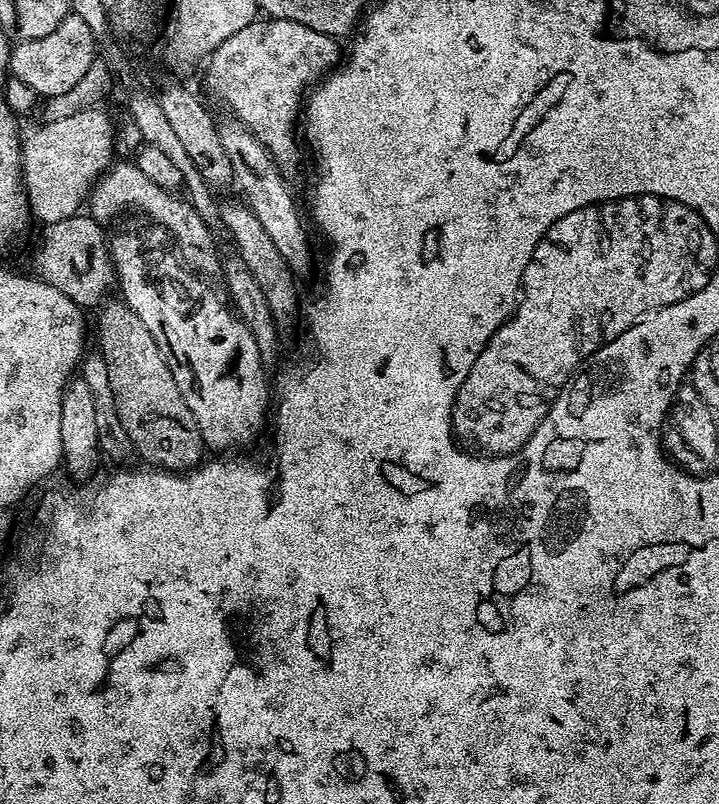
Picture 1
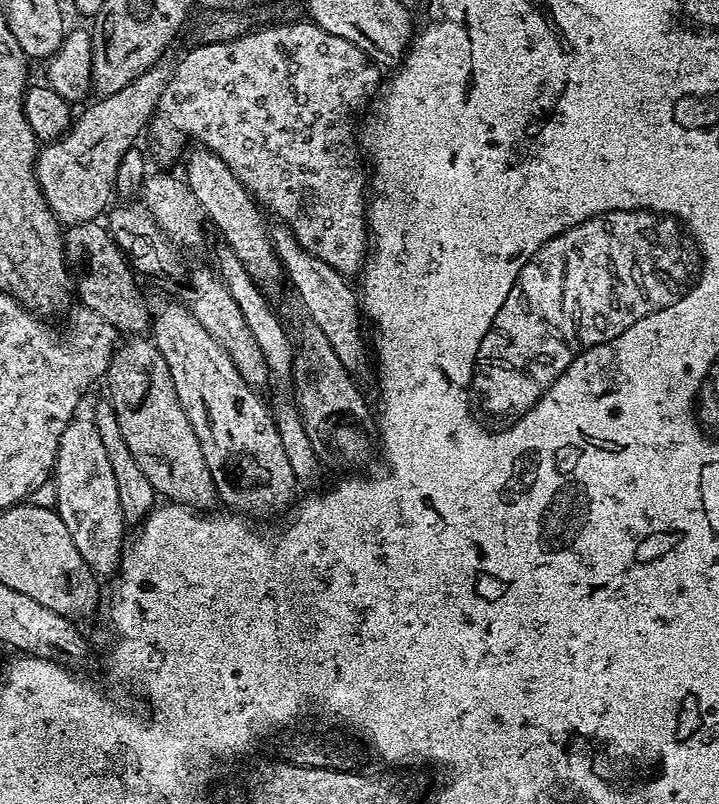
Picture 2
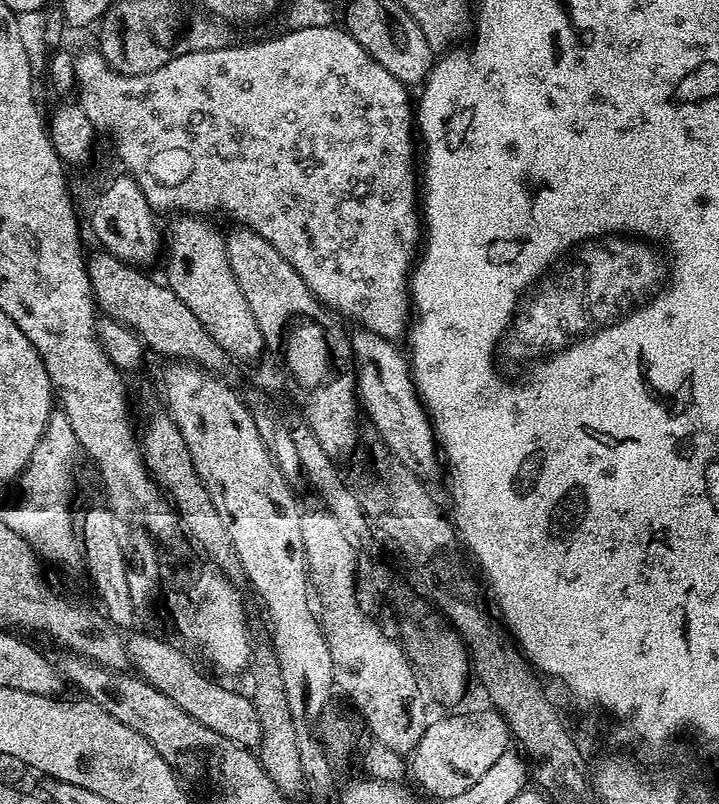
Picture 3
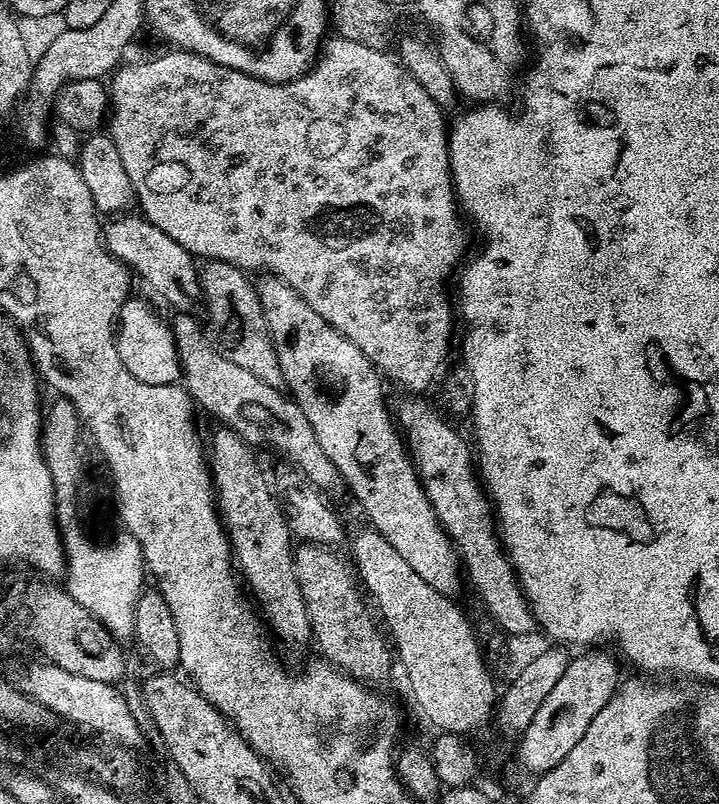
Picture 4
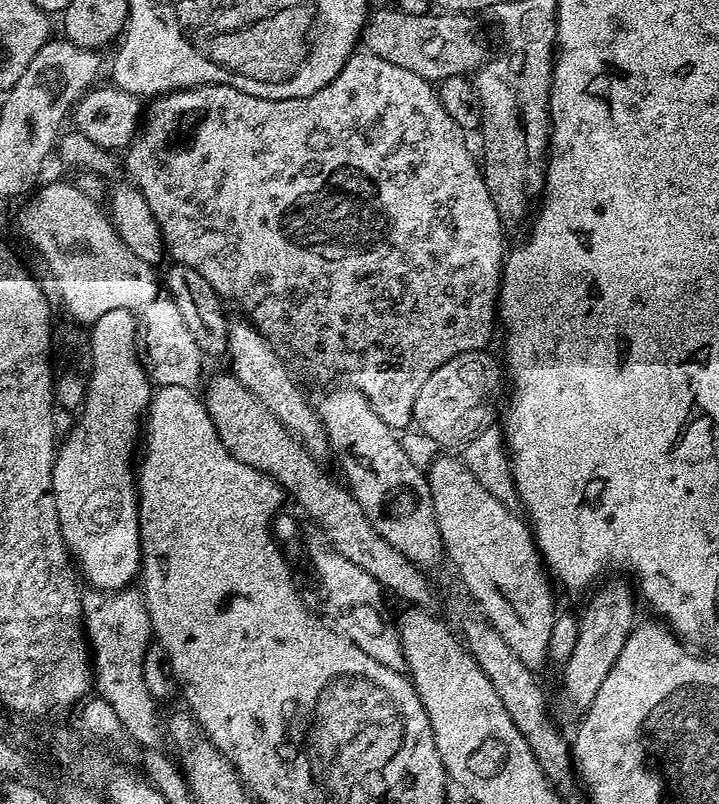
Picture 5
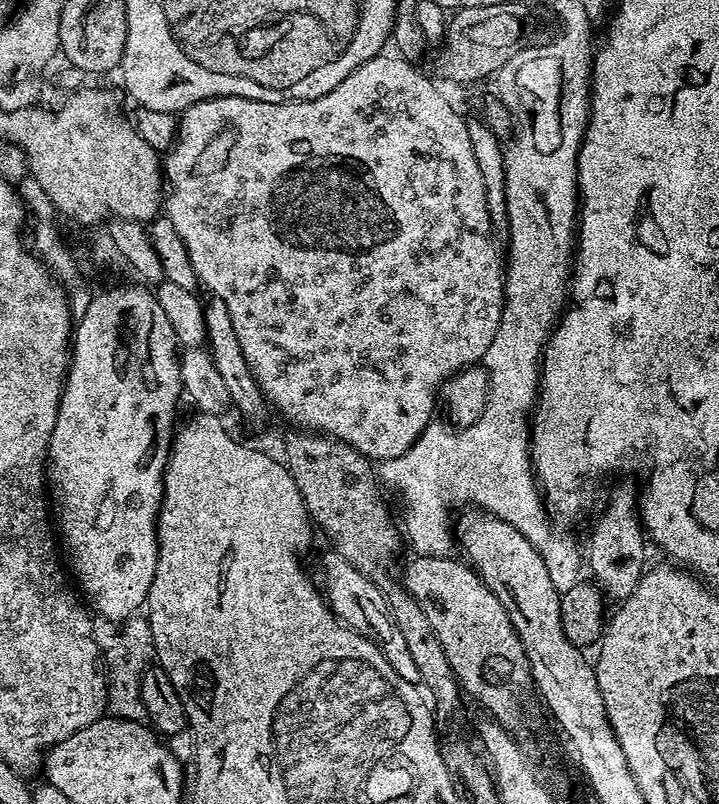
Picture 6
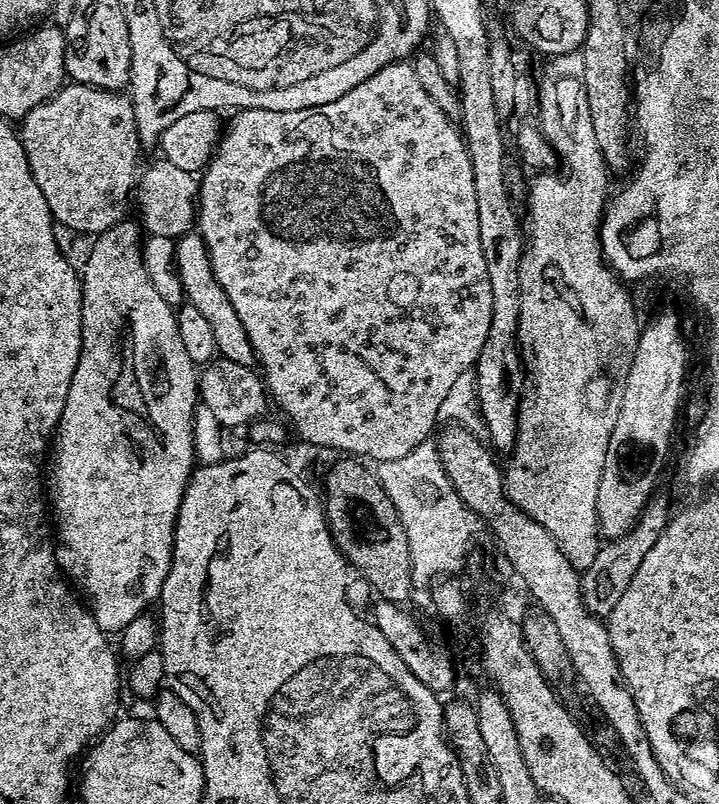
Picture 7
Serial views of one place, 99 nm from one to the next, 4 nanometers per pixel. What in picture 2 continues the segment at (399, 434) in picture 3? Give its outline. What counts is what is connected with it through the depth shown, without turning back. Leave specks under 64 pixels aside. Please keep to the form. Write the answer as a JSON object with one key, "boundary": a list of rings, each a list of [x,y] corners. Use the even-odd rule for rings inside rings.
{"boundary":[[[276,226],[271,229],[272,247],[276,249],[276,256],[280,259],[283,273],[292,279],[292,284],[296,287],[296,296],[300,299],[300,304],[305,308],[307,319],[313,320],[318,326],[318,330],[322,330],[322,334],[326,334],[326,338],[330,338],[330,346],[334,346],[334,354],[338,354],[338,362],[342,362],[342,366],[346,366],[346,370],[353,374],[364,372],[368,368],[368,360],[370,364],[370,348],[364,345],[364,332],[366,336],[366,328],[362,323],[362,312],[358,307],[358,296],[352,288],[347,284],[345,273],[334,270],[334,266],[326,266],[326,262],[322,262],[322,258],[314,258],[314,254],[310,254],[310,250],[306,250],[298,242],[298,238],[294,238],[291,228],[287,226]]]}

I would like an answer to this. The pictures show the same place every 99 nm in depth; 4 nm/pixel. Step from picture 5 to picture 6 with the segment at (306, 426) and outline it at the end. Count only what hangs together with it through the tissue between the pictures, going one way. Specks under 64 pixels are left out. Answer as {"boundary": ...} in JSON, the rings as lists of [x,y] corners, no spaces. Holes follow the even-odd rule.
{"boundary":[[[292,430],[284,444],[284,456],[288,473],[302,494],[311,523],[319,531],[320,528],[324,531],[325,538],[332,543],[329,545],[338,555],[376,584],[383,603],[387,609],[390,608],[391,621],[398,626],[399,633],[405,639],[410,656],[418,666],[419,681],[431,698],[435,719],[439,723],[454,719],[462,708],[464,694],[434,634],[430,618],[399,582],[398,560],[396,564],[395,558],[401,533],[376,489],[378,476],[368,457],[331,436],[307,430]]]}

